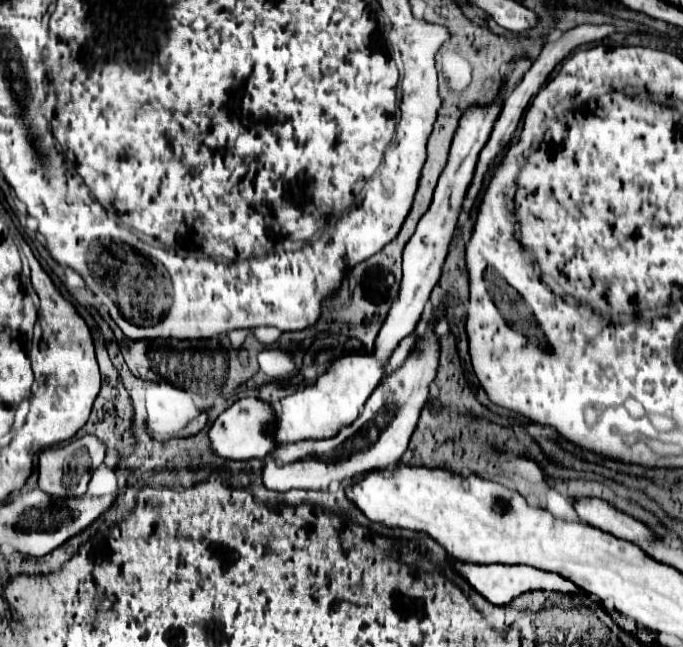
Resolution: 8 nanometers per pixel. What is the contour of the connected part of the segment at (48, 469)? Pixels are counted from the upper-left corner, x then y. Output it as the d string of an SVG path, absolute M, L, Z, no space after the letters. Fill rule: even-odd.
M81 437L75 439L67 447L57 447L57 449L45 449L39 455L39 479L37 479L37 489L51 493L51 497L77 497L85 495L87 483L93 475L93 471L103 463L105 457L105 445L97 437Z

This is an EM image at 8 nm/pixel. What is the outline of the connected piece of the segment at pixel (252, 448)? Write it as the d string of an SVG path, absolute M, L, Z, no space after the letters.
M245 397L235 401L229 409L225 409L211 425L207 437L209 437L209 445L211 451L221 457L221 459L251 459L251 457L265 457L265 453L269 453L275 443L269 441L269 437L265 437L265 429L273 425L273 407L263 403L261 399L255 397Z

